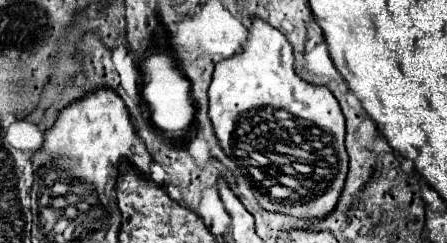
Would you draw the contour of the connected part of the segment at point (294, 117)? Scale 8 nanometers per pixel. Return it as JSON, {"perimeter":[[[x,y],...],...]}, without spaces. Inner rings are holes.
{"perimeter":[[[255,18],[243,52],[215,66],[209,118],[219,146],[245,172],[265,210],[289,214],[307,224],[335,210],[349,172],[343,144],[345,118],[337,98],[325,86],[307,84],[297,76],[291,44],[271,24]]]}

